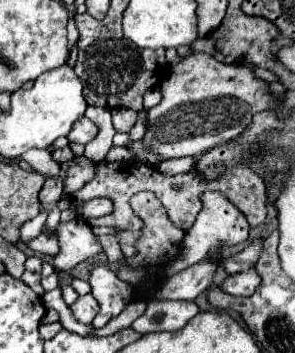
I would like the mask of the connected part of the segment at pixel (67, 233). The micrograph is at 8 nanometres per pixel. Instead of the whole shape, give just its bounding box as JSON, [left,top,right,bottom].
[54,220,102,272]

